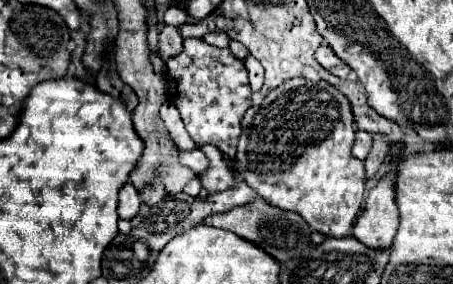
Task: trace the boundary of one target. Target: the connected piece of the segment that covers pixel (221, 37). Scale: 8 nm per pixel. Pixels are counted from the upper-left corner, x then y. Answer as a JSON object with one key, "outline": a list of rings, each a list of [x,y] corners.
{"outline":[[[211,32],[211,34],[207,34],[205,38],[203,38],[207,44],[213,44],[213,46],[217,46],[217,48],[229,48],[229,36],[227,34],[223,34],[223,32]]]}

